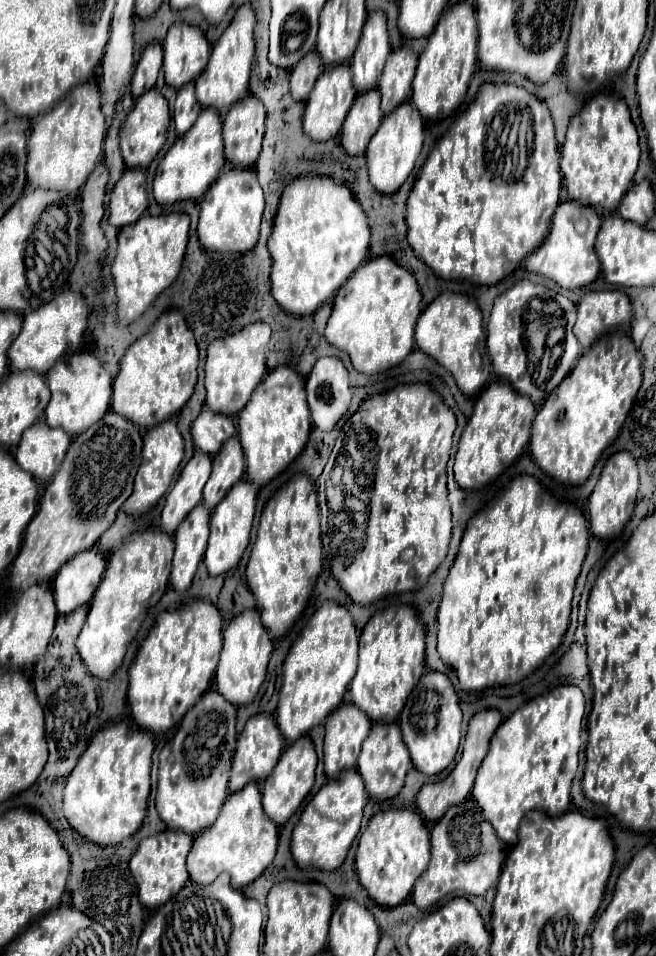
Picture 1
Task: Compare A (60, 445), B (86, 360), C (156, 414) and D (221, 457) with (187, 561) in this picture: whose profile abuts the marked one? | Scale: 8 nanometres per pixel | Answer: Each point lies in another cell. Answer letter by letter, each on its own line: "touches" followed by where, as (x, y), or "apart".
A: apart
B: apart
C: apart
D: touches (206, 505)

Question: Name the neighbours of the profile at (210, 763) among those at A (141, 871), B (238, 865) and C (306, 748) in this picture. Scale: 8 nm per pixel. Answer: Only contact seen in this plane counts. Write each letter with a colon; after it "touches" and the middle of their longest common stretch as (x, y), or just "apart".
A: touches (181, 830)
B: touches (217, 816)
C: apart

